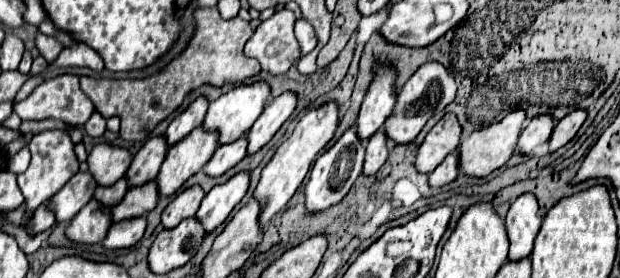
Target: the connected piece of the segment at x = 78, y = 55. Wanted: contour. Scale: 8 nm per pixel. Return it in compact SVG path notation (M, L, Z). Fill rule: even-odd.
M79 43L79 45L71 45L71 47L65 47L59 57L50 64L51 67L67 67L67 65L75 65L75 67L91 67L93 71L101 71L105 65L103 65L103 57L91 49L89 45L85 43Z

